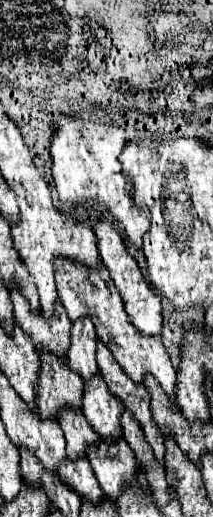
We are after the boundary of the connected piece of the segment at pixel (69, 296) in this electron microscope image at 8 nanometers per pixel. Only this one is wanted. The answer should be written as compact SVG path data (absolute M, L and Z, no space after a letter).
M59 258L55 264L57 264L57 272L55 272L57 292L67 308L69 318L71 320L77 320L81 316L91 318L97 336L107 344L107 348L113 352L119 366L133 382L143 382L145 374L149 372L159 380L165 394L171 400L175 400L175 368L171 366L165 346L161 344L161 336L143 336L141 332L135 332L135 328L131 328L131 322L127 320L127 312L123 312L123 300L105 264L99 264L99 272L91 272L91 268L83 268L83 264L73 264L71 260L63 260L63 258Z

